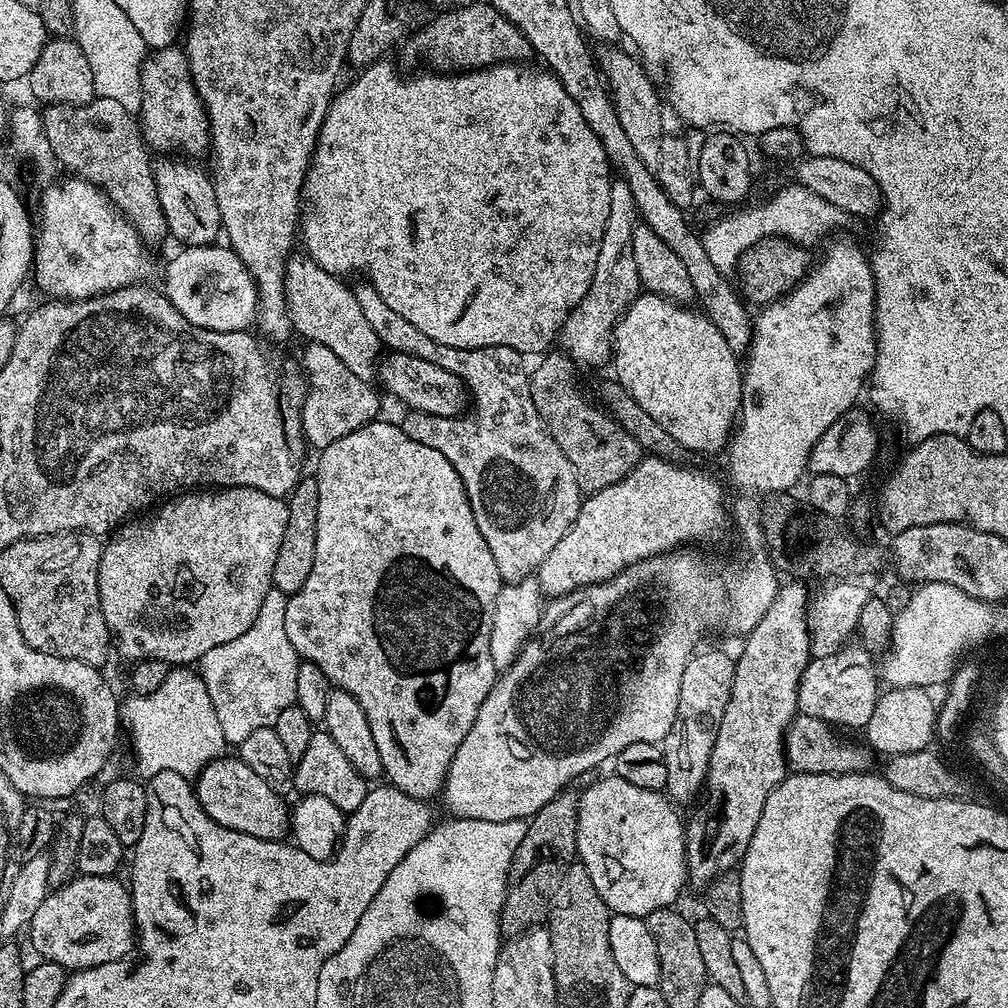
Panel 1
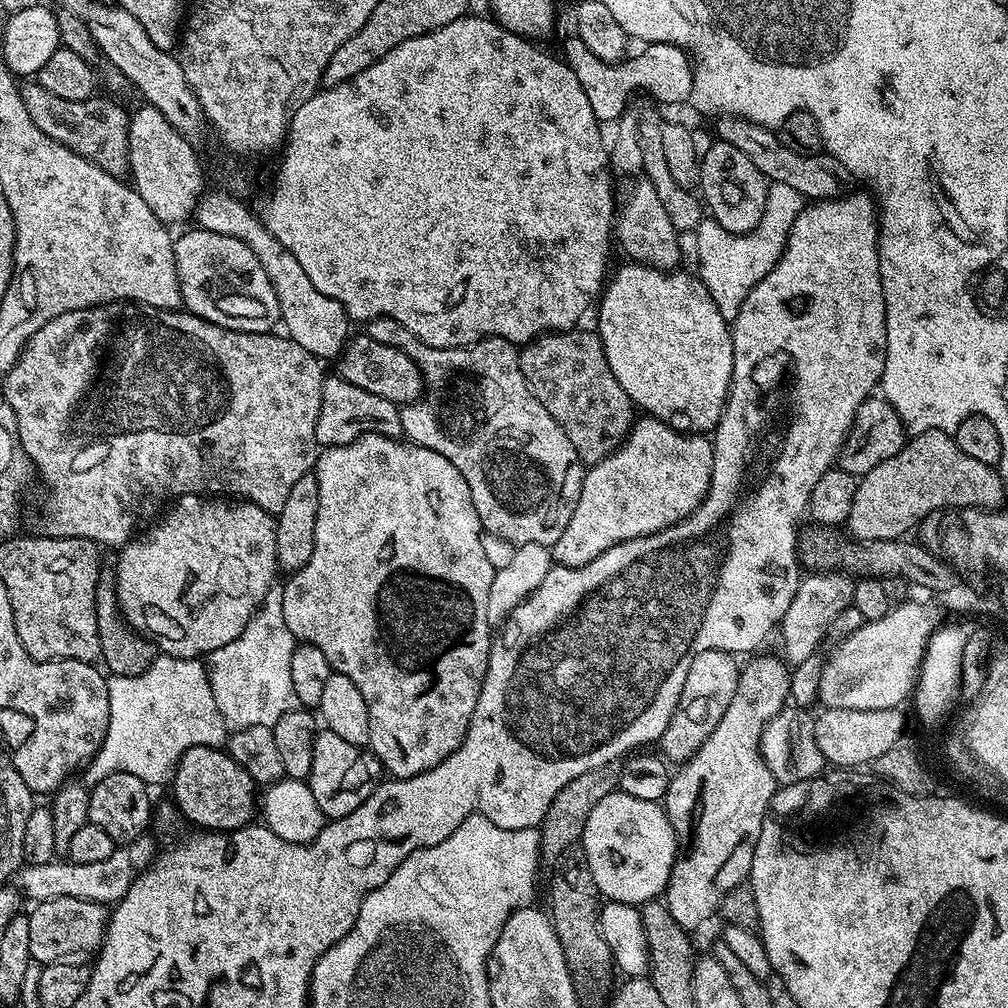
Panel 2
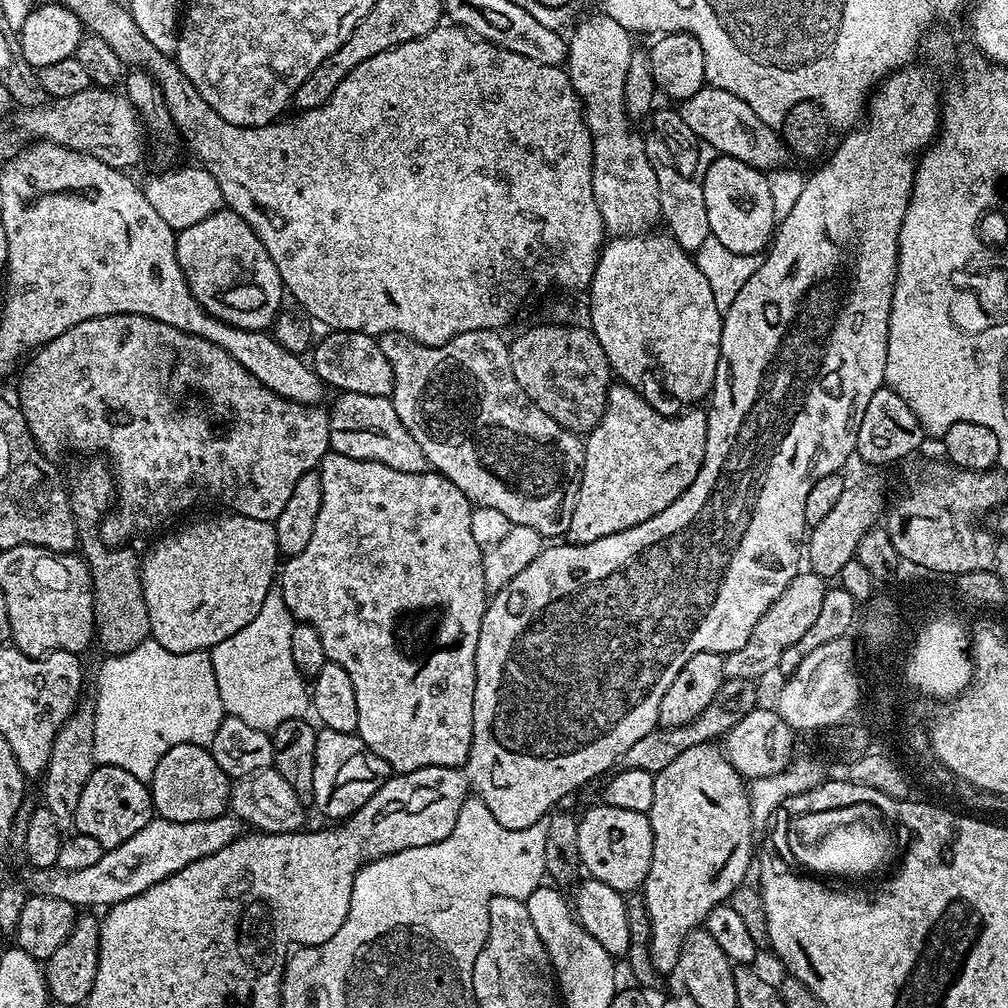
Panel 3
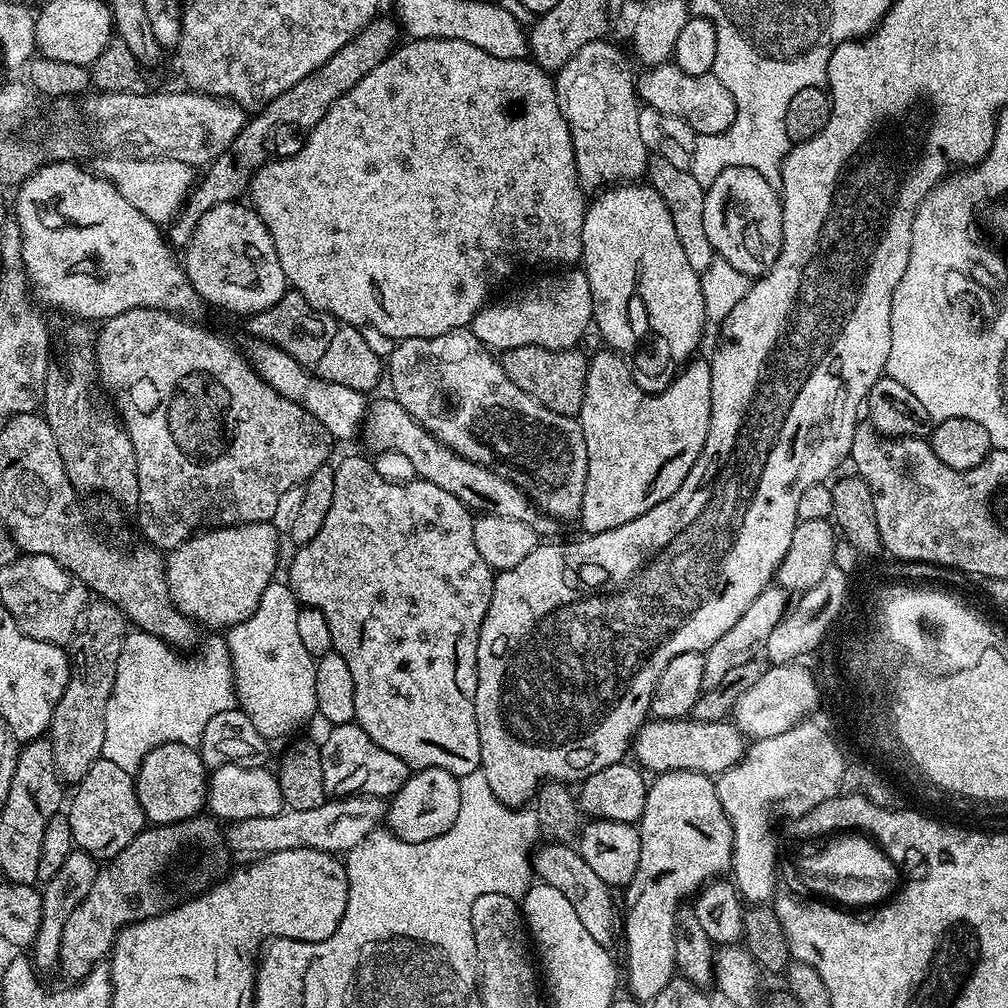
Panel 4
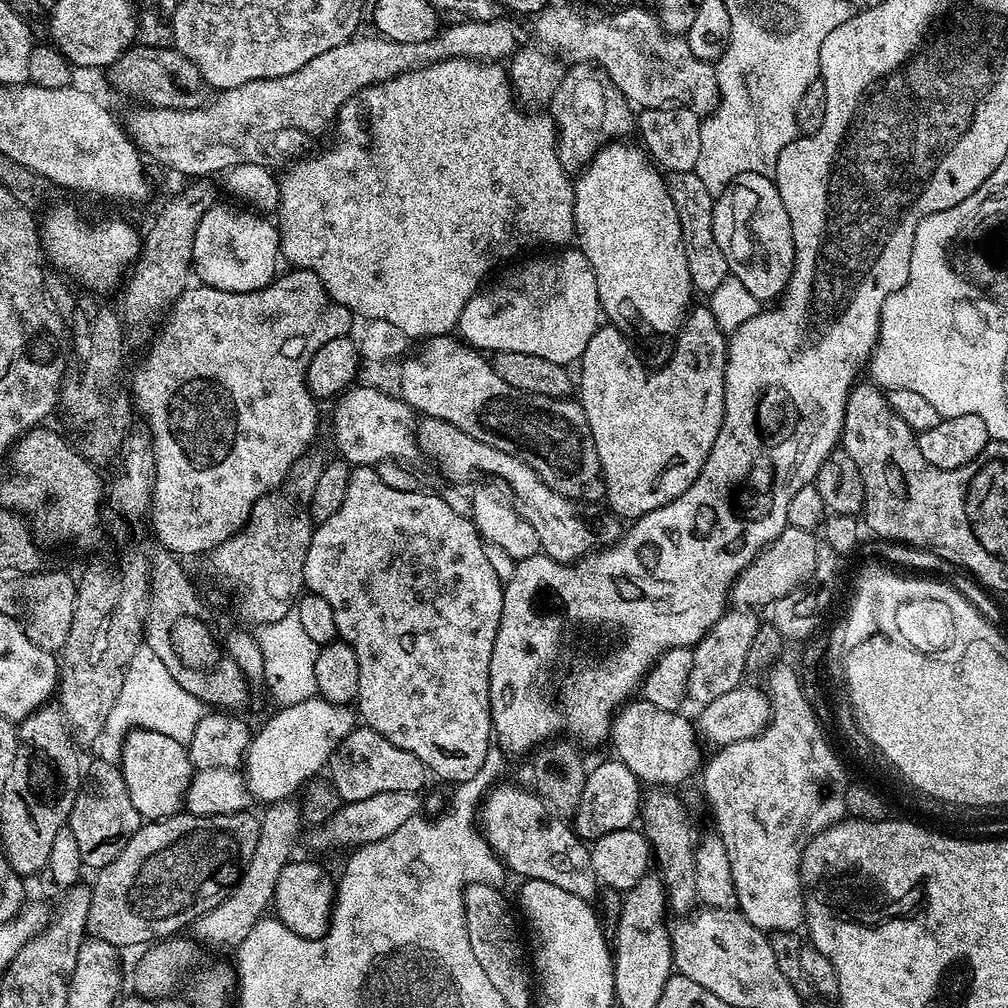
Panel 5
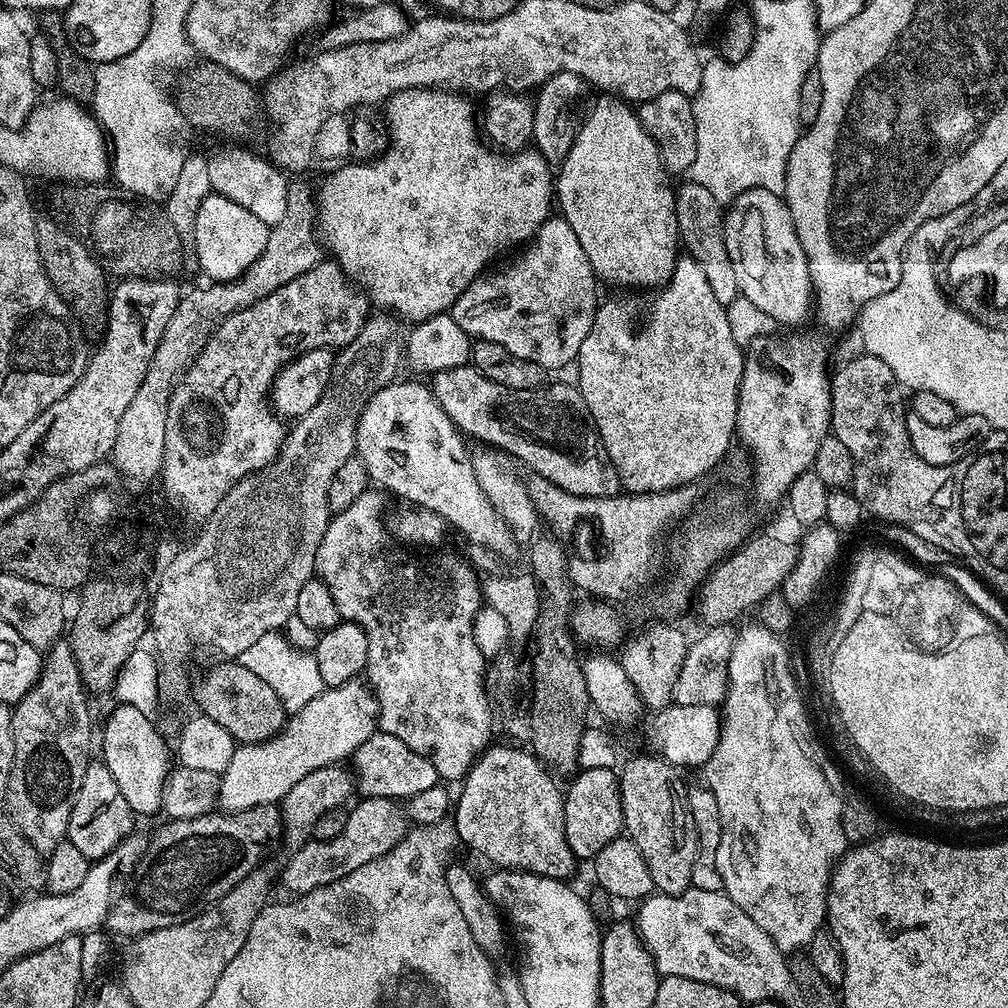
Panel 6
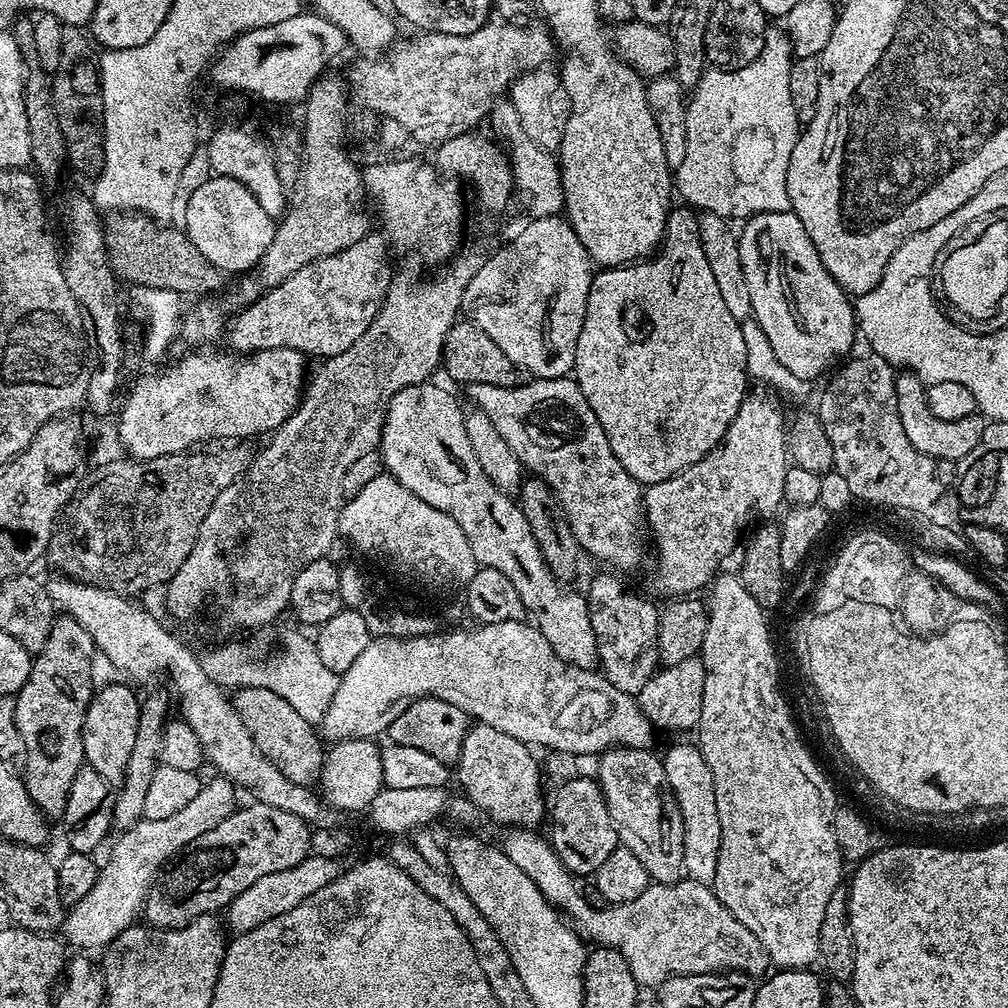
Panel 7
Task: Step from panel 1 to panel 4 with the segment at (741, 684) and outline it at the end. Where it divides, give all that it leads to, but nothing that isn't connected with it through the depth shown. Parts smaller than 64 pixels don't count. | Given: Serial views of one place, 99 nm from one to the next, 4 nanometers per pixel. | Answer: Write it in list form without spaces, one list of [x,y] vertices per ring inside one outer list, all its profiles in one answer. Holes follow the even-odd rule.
[[[661,772],[648,785],[646,806],[638,822],[638,870],[623,889],[622,944],[628,947],[628,988],[641,1002],[653,1000],[677,971],[674,958],[676,914],[682,902],[732,867],[734,834],[713,777],[704,772]]]

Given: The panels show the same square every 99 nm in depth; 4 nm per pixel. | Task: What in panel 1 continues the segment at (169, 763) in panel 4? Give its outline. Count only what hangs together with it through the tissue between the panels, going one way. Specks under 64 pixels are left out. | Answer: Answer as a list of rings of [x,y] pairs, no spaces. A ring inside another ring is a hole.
[[[225,754],[218,760],[212,760],[195,777],[196,797],[202,810],[214,818],[218,826],[263,840],[284,840],[290,832],[290,808],[287,803],[284,805],[285,797],[262,782],[246,762],[232,756]]]

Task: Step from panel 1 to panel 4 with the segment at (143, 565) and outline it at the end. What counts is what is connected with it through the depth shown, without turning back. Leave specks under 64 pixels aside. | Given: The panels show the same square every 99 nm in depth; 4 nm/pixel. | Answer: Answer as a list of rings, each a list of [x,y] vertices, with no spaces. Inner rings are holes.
[[[231,524],[228,528],[201,530],[171,549],[164,562],[164,577],[172,605],[201,629],[227,630],[250,618],[262,590],[277,575],[280,536],[274,525]]]

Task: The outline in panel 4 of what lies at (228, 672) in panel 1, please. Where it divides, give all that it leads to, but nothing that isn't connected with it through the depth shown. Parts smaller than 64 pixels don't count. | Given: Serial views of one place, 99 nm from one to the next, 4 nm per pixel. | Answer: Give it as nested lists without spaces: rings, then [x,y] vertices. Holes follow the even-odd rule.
[[[276,578],[266,586],[266,590],[262,590],[262,598],[258,598],[258,606],[250,614],[250,618],[226,632],[228,653],[232,659],[232,683],[236,686],[236,703],[250,718],[258,734],[265,738],[280,736],[287,728],[317,715],[314,694],[316,660],[306,650],[306,646],[302,646],[302,638],[298,635],[298,614],[301,607],[292,587],[283,579]]]

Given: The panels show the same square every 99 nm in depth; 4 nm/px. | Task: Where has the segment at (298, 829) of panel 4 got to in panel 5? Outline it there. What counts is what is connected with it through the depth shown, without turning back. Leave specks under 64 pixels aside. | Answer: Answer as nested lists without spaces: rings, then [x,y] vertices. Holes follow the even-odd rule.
[[[386,790],[370,798],[350,800],[341,803],[340,809],[325,824],[309,827],[306,840],[308,836],[308,844],[312,848],[348,848],[347,850],[355,849],[362,844],[378,842],[386,838],[386,834],[394,834],[398,826],[406,826],[406,822],[421,815],[420,804],[422,808],[421,793],[410,790]]]

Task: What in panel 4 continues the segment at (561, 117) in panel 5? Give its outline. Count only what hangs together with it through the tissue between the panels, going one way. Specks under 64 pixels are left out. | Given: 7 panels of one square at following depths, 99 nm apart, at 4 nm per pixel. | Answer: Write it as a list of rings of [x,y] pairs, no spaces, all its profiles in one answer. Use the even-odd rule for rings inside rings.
[[[605,38],[586,42],[586,46],[582,46],[582,50],[578,50],[578,54],[574,54],[574,58],[570,58],[570,62],[566,62],[566,66],[562,66],[554,76],[558,106],[572,135],[576,173],[581,185],[588,190],[639,181],[647,173],[650,163],[648,147],[646,142],[642,142],[642,133],[638,130],[638,114],[642,107],[636,90],[638,76],[637,73],[632,73],[633,61],[629,53],[624,53],[618,45],[611,44],[610,41],[611,39]]]

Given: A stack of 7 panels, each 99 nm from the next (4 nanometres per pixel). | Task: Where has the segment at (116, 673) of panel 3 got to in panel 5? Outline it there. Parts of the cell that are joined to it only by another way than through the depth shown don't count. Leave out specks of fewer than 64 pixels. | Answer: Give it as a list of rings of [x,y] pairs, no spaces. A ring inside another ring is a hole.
[[[142,646],[136,651],[134,658],[130,658],[130,666],[122,682],[122,694],[118,694],[114,710],[106,714],[106,726],[102,726],[102,734],[98,734],[94,745],[95,755],[111,764],[117,763],[122,754],[122,746],[133,728],[154,730],[187,745],[205,713],[206,705],[194,698],[194,694],[182,690],[182,686],[178,686],[178,682],[170,678],[170,670],[166,670],[166,666],[162,666],[162,662],[154,658],[154,650]]]

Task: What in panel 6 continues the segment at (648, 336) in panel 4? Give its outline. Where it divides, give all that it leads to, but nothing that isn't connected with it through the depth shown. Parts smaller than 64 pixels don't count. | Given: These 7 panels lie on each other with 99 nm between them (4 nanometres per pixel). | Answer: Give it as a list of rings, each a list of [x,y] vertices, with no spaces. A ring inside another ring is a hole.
[[[600,94],[600,97],[592,104],[592,109],[588,112],[588,117],[576,129],[576,137],[570,146],[570,154],[559,164],[558,171],[554,176],[554,196],[558,201],[559,215],[564,217],[566,222],[570,222],[570,227],[574,229],[574,234],[578,234],[578,242],[582,242],[582,250],[586,250],[586,258],[590,258],[590,266],[596,272],[601,281],[608,284],[621,284],[624,290],[644,290],[640,288],[659,289],[667,284],[674,274],[676,261],[678,259],[678,249],[681,247],[680,231],[678,230],[678,218],[676,217],[676,188],[672,184],[673,177],[664,168],[662,158],[658,154],[658,146],[650,134],[642,126],[637,109],[629,101],[620,99],[615,94]]]

